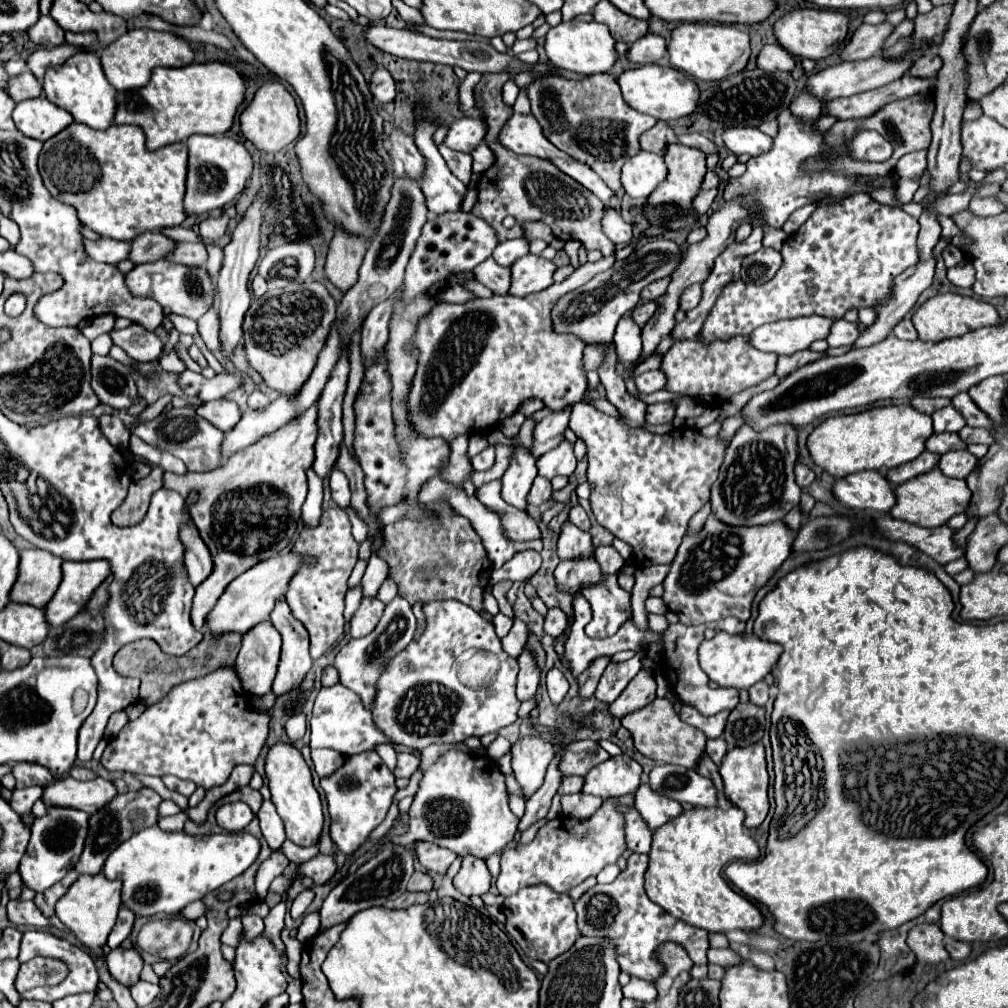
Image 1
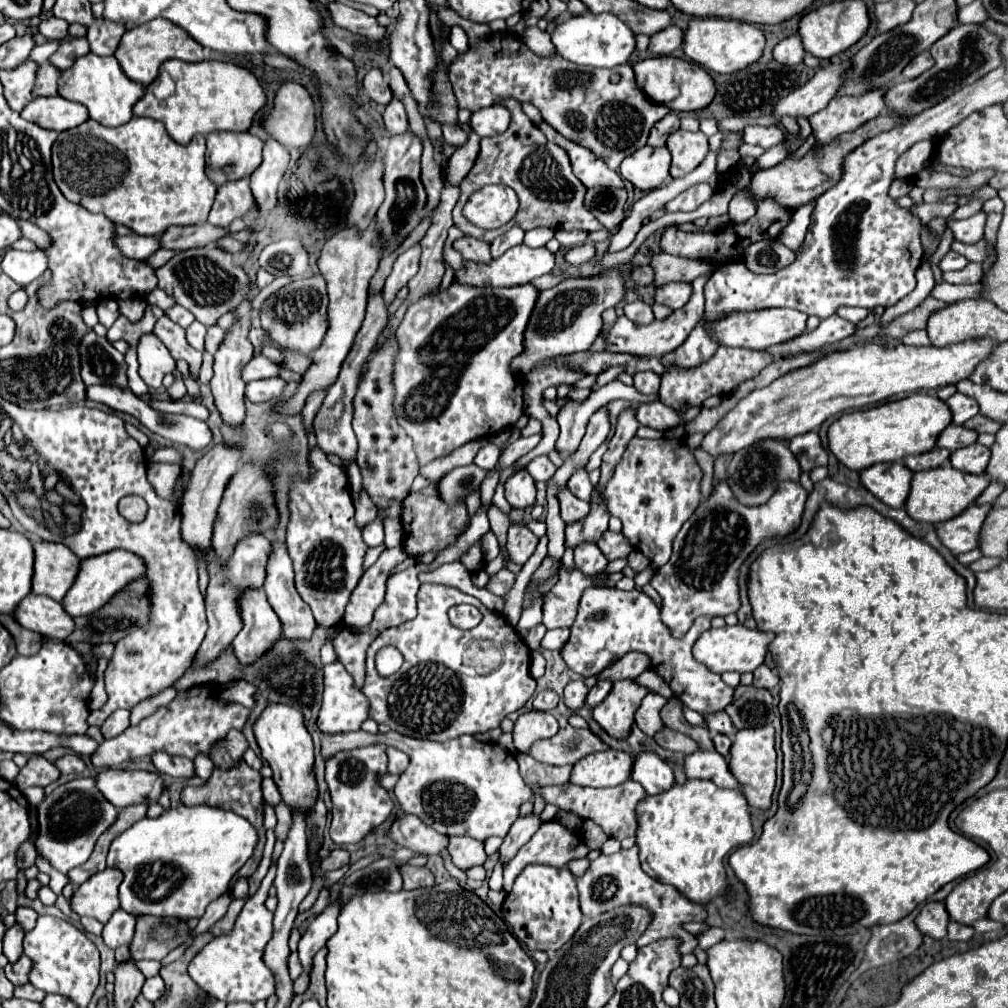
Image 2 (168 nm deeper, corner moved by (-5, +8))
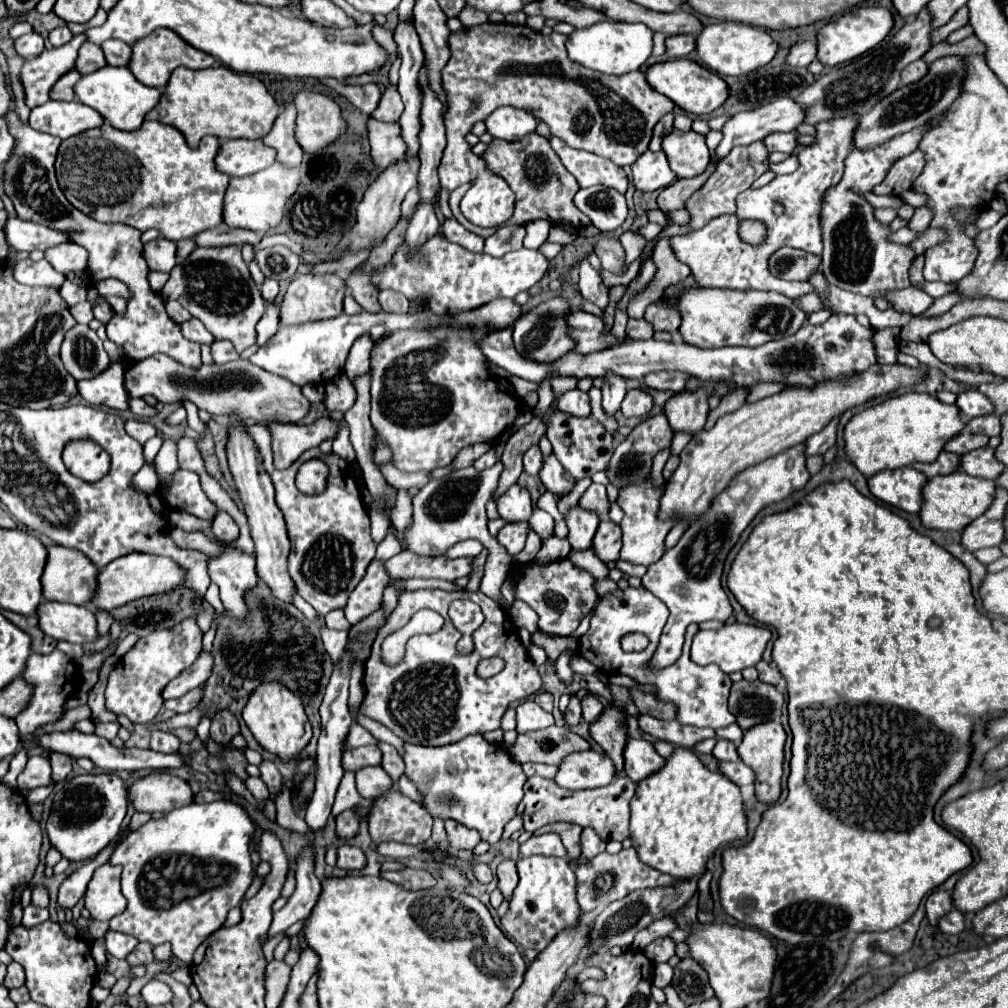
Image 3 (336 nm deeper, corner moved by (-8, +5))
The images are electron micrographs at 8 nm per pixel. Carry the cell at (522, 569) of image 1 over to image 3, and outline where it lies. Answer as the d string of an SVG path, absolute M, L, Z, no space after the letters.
M512 522L500 530L498 542L508 550L510 556L516 556L524 548L528 532L530 532L528 522Z

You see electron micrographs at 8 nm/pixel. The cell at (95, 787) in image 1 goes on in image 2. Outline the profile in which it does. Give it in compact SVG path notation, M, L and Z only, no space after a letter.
M105 769L95 779L99 791L117 809L129 807L133 803L153 803L165 791L165 783L161 775L149 771Z

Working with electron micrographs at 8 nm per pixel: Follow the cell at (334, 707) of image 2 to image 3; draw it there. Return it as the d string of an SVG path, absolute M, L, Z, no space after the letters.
M322 630L322 640L328 656L332 658L332 664L338 664L344 654L344 646L348 640L348 632L338 632L338 630Z

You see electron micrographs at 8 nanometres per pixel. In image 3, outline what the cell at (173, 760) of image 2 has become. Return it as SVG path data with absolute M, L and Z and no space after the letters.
M154 730L150 748L154 752L162 752L162 754L176 754L180 750L180 742L176 738L172 738L172 734L168 734L168 732Z

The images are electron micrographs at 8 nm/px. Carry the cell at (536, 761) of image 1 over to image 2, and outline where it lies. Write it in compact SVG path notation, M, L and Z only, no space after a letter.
M527 711L521 713L519 719L515 721L515 729L513 729L513 743L517 747L517 751L527 753L529 747L537 741L537 739L547 739L553 737L559 731L557 719L547 713L547 711Z

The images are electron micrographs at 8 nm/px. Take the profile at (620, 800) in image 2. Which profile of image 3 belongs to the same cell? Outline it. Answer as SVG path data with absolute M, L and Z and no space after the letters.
M620 774L612 784L594 790L566 790L554 780L532 776L524 784L524 798L518 806L518 814L524 820L524 830L534 832L540 826L552 822L572 822L582 828L590 826L602 840L626 840L628 838L628 818L630 818L630 800L636 794L636 782Z

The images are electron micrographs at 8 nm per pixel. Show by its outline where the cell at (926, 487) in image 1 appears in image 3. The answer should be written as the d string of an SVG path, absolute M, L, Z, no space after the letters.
M954 472L948 476L930 478L922 490L922 508L920 520L926 528L936 530L964 530L972 520L976 520L992 504L996 484L986 478L976 478L964 472Z

